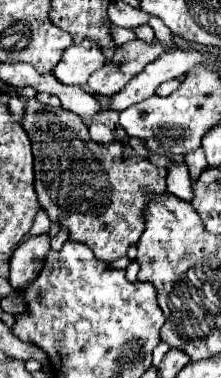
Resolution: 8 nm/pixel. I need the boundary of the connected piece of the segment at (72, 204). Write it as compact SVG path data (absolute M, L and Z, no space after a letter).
M20 98L24 108L22 126L30 136L34 152L34 174L36 174L36 194L40 206L48 212L50 220L66 226L70 230L70 240L84 242L92 248L94 256L104 262L114 262L126 256L130 244L136 244L144 232L142 210L148 202L146 192L166 192L166 168L150 164L146 158L138 156L128 144L112 142L112 148L92 142L88 128L80 116L64 108L52 108L36 98Z

